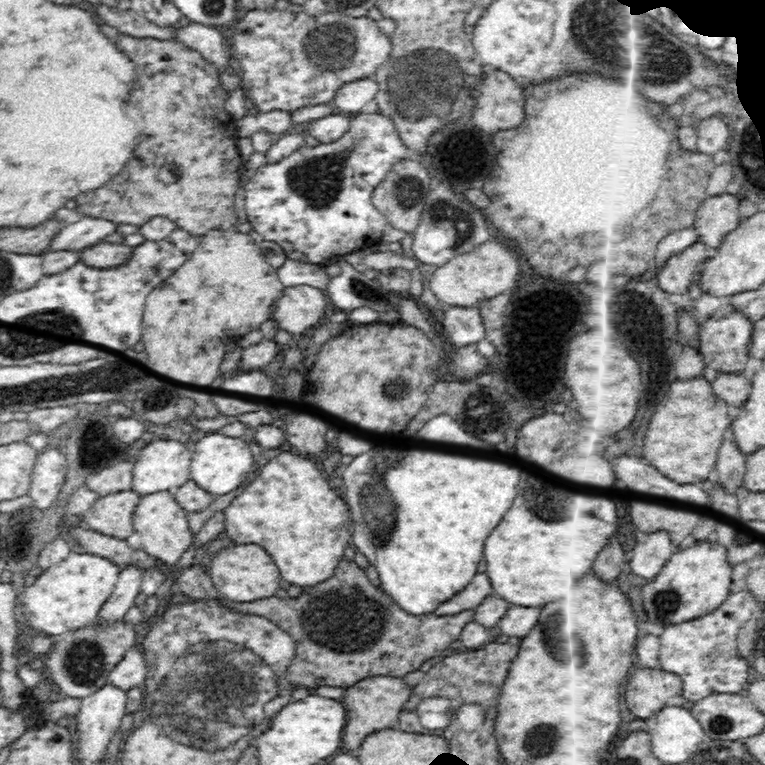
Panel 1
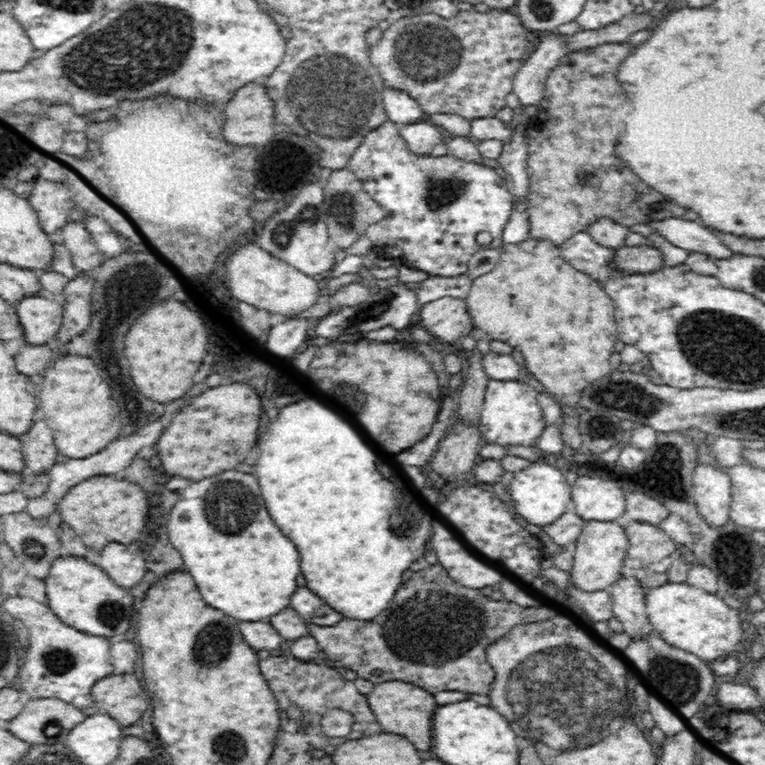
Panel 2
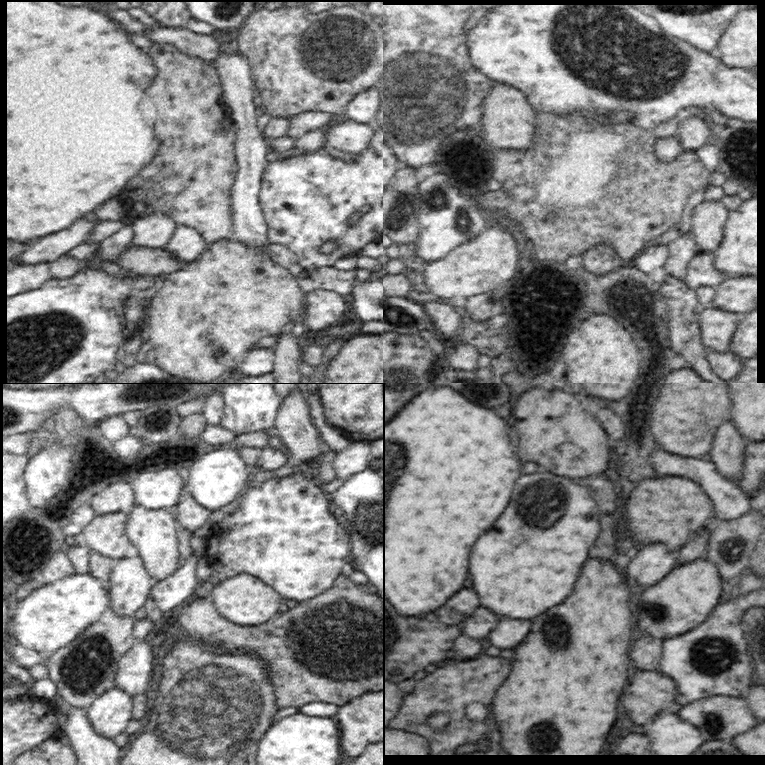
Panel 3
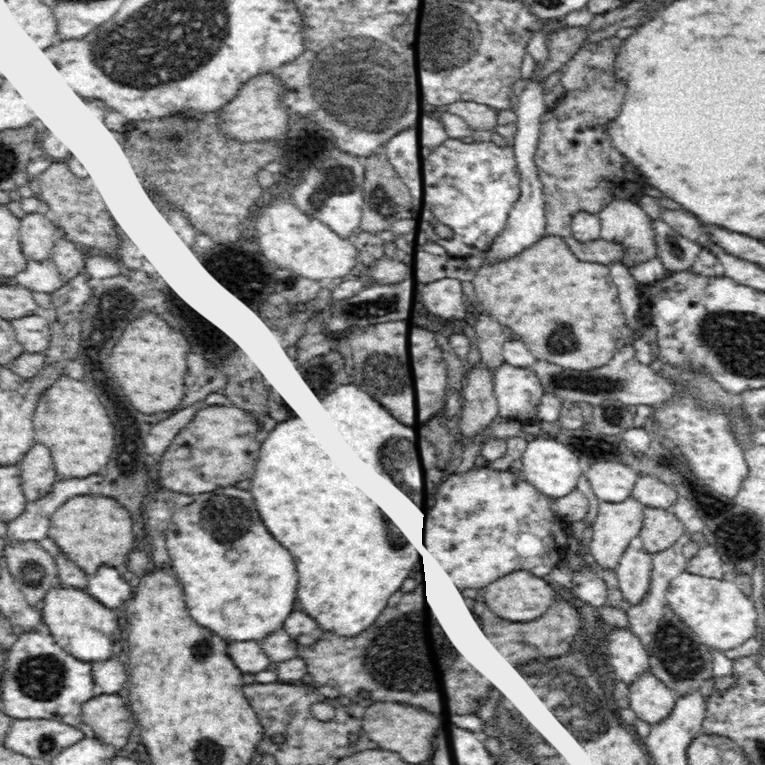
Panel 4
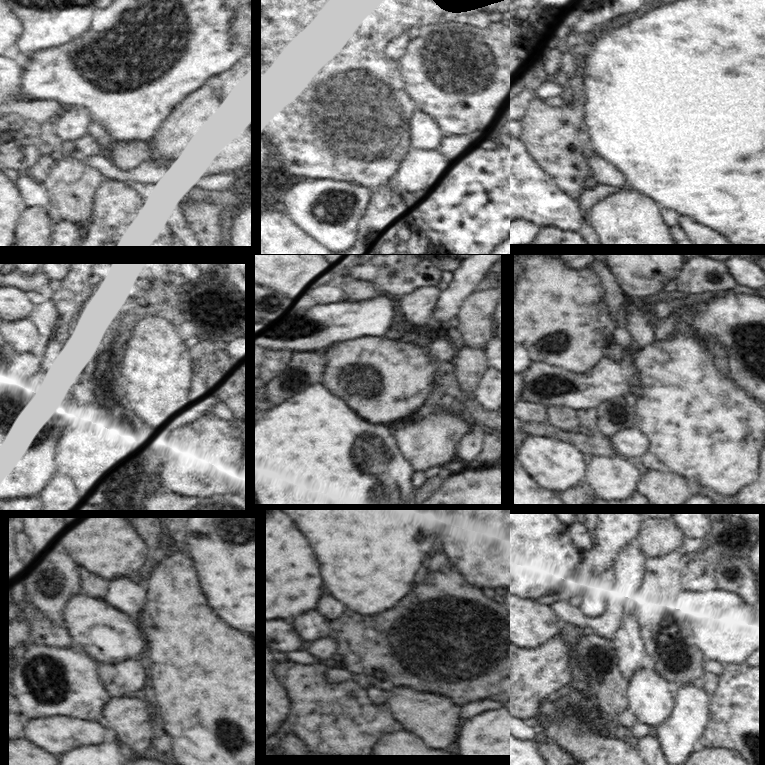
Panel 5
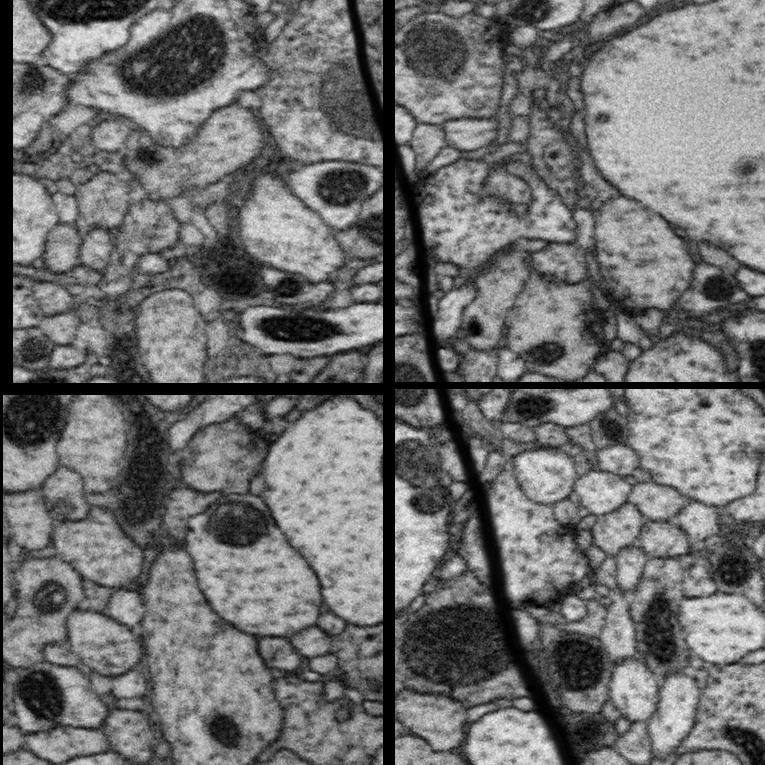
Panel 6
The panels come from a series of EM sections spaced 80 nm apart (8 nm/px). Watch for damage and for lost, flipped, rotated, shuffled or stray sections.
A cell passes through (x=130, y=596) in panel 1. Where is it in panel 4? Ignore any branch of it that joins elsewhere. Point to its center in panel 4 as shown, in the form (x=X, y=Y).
(x=633, y=573)

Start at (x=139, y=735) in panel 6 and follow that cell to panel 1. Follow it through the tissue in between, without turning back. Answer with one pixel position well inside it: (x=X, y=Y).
(x=649, y=690)

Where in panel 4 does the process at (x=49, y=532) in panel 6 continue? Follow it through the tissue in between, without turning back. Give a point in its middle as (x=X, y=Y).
(x=4, y=484)

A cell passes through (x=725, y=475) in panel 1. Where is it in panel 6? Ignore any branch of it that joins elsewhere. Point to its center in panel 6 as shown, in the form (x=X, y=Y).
(x=63, y=493)

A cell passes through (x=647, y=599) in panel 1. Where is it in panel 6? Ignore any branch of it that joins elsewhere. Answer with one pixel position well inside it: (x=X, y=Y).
(x=109, y=649)

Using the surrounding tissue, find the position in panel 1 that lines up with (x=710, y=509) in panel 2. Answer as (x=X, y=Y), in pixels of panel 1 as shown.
(x=48, y=483)

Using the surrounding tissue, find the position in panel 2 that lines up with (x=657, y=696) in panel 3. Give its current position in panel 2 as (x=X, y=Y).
(x=112, y=702)

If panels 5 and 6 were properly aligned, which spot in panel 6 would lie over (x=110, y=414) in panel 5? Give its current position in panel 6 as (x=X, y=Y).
(x=120, y=399)

